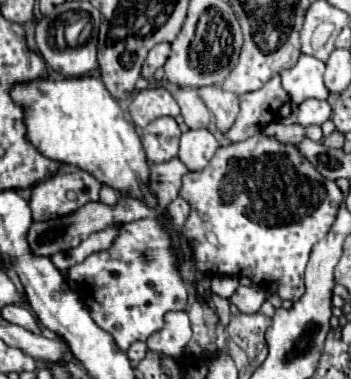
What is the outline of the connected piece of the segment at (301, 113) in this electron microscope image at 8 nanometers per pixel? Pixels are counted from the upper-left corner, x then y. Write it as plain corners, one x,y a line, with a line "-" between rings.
305,100
295,110
297,124
311,126
311,124
323,124
331,118
331,106
323,100

